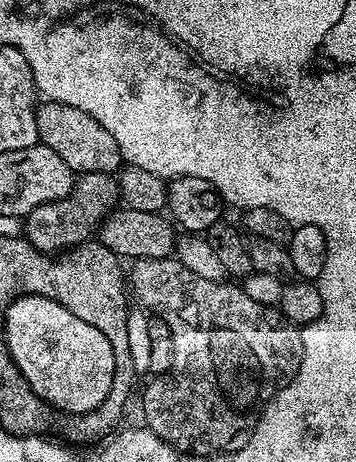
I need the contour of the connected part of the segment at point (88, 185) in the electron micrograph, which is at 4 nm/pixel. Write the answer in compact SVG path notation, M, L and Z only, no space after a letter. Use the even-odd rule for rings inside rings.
M87 172L76 180L75 185L65 195L53 203L33 207L25 218L25 236L29 244L42 253L58 255L70 251L77 245L92 240L93 234L102 225L103 220L120 204L119 183L112 174Z

